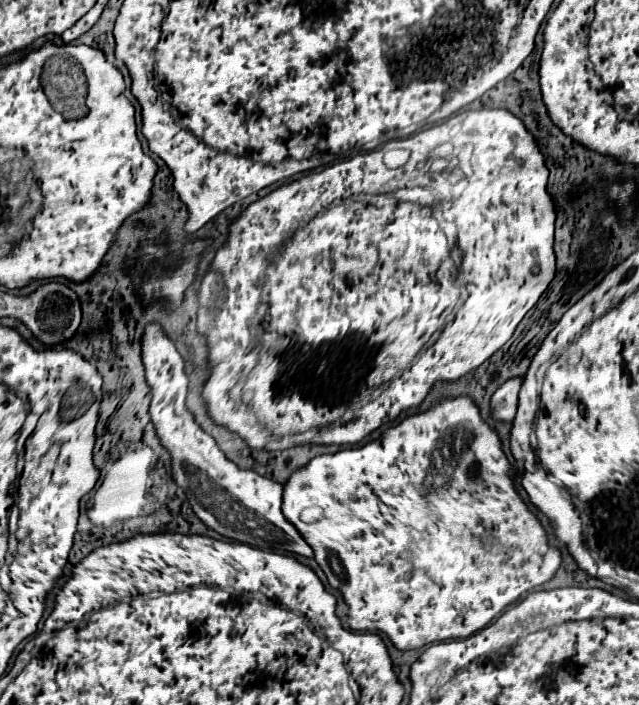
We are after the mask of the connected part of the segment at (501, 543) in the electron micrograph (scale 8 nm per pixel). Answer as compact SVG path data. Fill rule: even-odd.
M455 396L455 398L439 400L433 408L425 412L407 416L395 428L387 428L379 438L367 442L365 446L343 448L335 454L315 456L307 466L293 472L291 478L285 482L283 514L299 530L305 542L313 548L315 560L325 572L329 584L335 586L343 594L345 602L349 604L349 626L359 632L377 632L377 630L385 632L399 650L415 650L415 648L449 640L449 638L467 638L473 632L485 628L503 608L517 602L521 594L537 588L545 580L551 580L555 576L555 572L551 574L553 566L561 566L559 548L549 544L545 528L539 524L537 516L527 508L527 504L515 490L513 482L515 482L515 466L509 464L501 448L499 434L486 421L483 421L481 408L475 406L475 402L469 396ZM449 538L451 538L451 544L459 544L455 552L467 552L467 556L441 556L443 554L441 550L449 548L449 542L447 542Z

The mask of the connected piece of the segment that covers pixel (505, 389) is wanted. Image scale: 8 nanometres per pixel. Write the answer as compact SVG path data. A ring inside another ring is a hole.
M511 378L507 380L491 398L491 408L493 416L497 420L507 420L511 422L517 412L517 400L519 400L519 390L521 390L523 378Z

